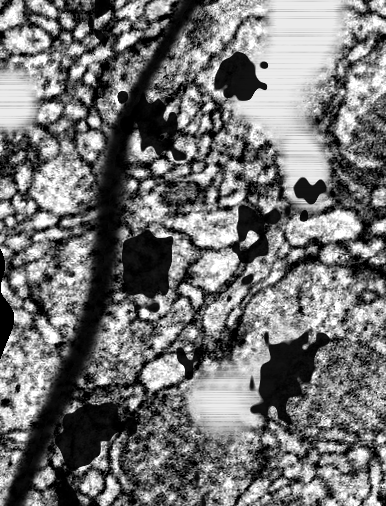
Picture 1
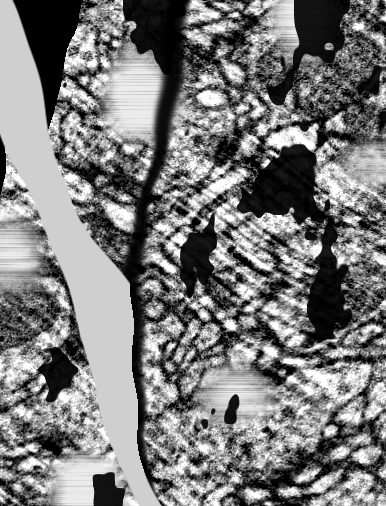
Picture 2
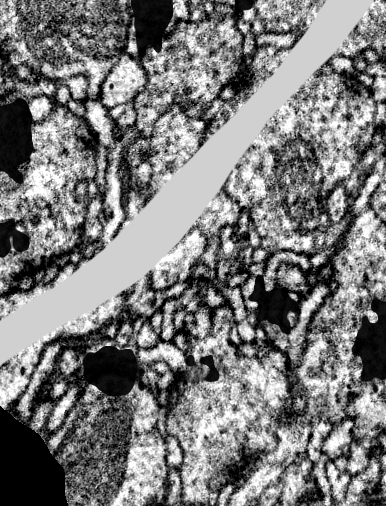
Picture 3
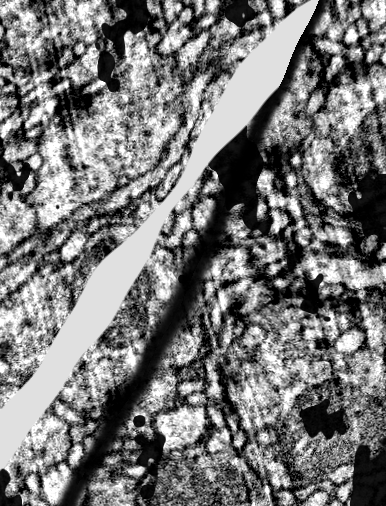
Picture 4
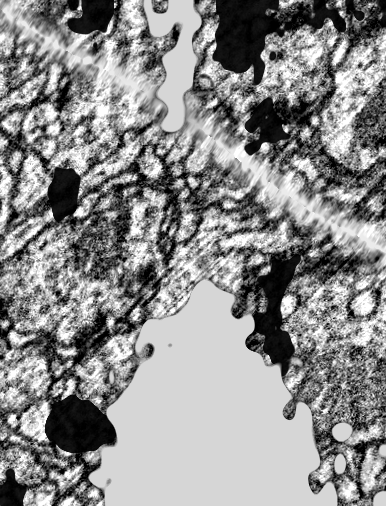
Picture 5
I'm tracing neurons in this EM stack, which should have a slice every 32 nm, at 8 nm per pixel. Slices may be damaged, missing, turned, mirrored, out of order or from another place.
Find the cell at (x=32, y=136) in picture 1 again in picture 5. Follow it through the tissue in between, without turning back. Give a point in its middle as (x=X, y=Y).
(x=15, y=158)

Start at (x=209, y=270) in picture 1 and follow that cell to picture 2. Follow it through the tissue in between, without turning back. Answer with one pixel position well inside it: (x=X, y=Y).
(x=220, y=219)

